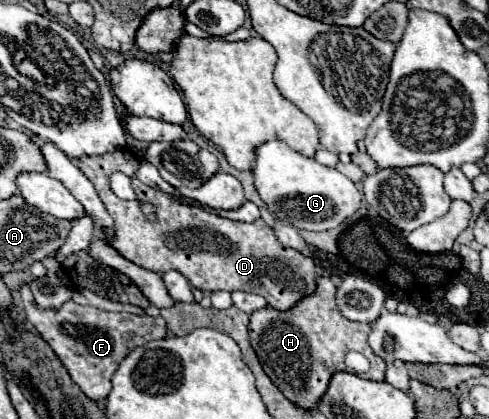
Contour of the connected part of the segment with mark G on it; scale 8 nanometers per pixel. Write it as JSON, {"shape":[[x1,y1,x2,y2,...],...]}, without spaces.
{"shape":[[270,140,256,148,252,176,256,192,266,208,274,212,278,220,288,222,298,230,322,232,336,228,362,206,362,194,352,180,348,180,336,168,322,166,314,158,294,152,280,140]]}

